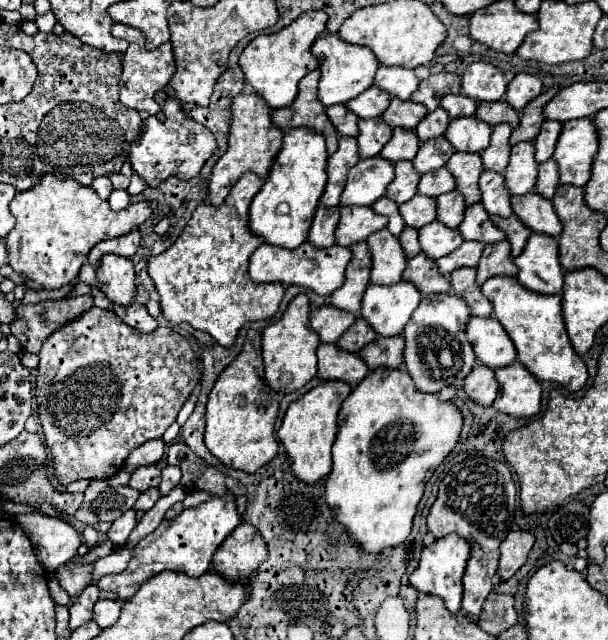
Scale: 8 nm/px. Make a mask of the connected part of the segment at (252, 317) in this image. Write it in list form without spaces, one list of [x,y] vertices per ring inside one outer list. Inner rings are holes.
[[[254,173],[242,175],[222,205],[198,205],[174,245],[148,259],[148,275],[160,293],[162,315],[172,325],[190,323],[194,329],[212,335],[222,347],[234,345],[244,323],[272,319],[284,295],[282,285],[254,283],[248,275],[248,259],[252,251],[264,243],[264,239],[254,235],[248,227],[248,209],[262,185],[262,177]]]

